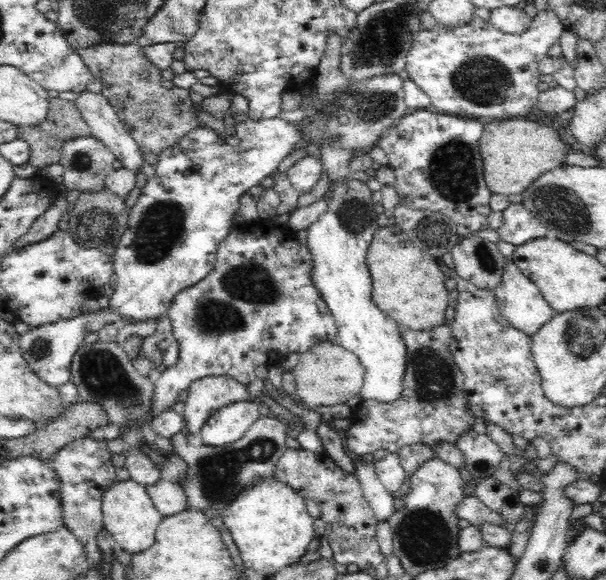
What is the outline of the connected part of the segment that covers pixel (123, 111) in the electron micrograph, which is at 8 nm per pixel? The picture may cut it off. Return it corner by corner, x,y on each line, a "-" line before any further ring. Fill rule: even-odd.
98,43
77,50
84,63
94,74
101,77
101,94
118,114
128,133
137,141
143,153
143,160
155,167
164,149
176,145
181,137
204,123
196,113
204,111
216,119
224,120
224,114
232,103
233,93
221,93
204,98
199,103
192,102
189,90
179,87
166,88
160,84
162,70
148,60
137,43

